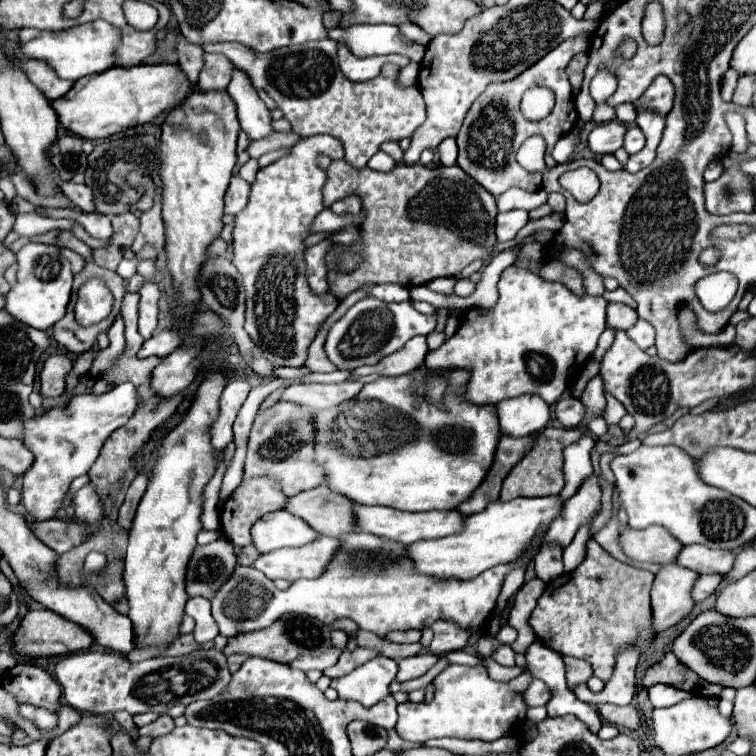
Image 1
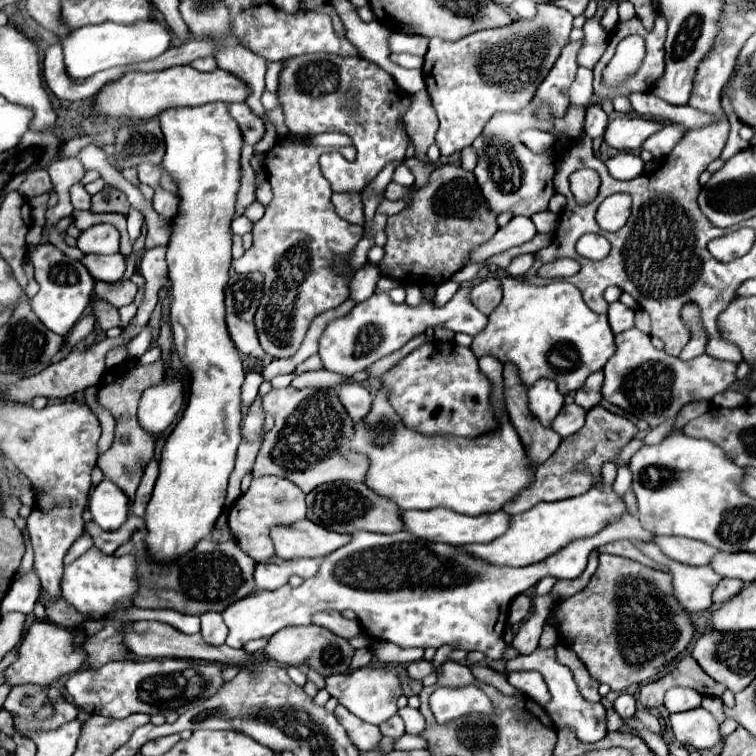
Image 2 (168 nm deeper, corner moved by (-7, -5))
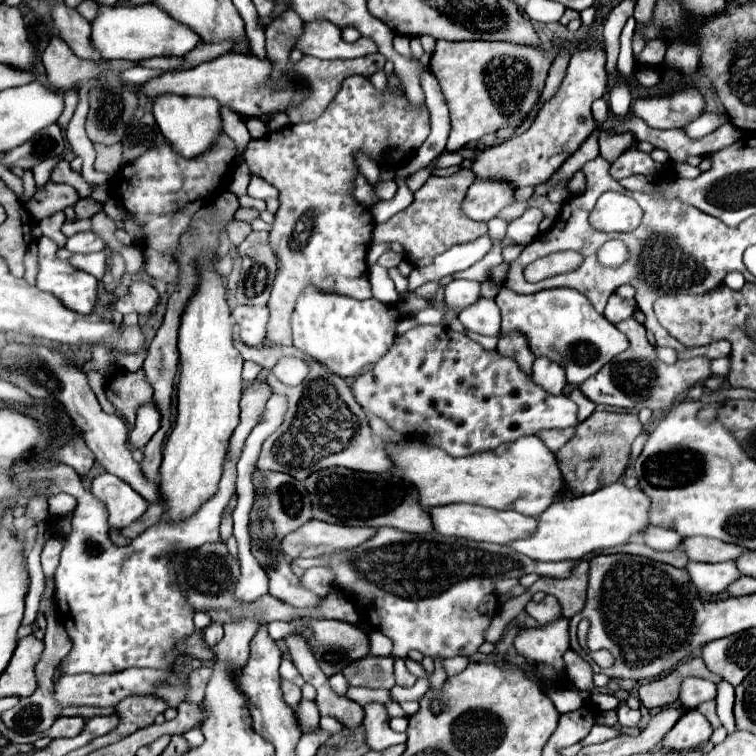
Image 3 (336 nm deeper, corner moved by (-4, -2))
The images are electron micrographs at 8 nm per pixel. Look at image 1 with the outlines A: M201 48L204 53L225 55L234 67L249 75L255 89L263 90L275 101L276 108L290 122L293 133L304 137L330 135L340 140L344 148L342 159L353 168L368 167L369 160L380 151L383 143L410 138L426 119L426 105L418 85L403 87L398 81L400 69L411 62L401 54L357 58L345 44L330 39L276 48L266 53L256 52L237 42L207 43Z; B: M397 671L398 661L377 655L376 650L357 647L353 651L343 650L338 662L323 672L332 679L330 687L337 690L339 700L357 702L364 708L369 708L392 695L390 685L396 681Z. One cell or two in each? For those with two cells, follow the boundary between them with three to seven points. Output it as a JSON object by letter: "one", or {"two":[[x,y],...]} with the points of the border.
{"A":{"two":[[339,43],[337,64],[341,72],[353,81],[375,77],[388,62],[400,68]]},"B":{"two":[[377,656],[364,661],[345,674],[331,678]]}}

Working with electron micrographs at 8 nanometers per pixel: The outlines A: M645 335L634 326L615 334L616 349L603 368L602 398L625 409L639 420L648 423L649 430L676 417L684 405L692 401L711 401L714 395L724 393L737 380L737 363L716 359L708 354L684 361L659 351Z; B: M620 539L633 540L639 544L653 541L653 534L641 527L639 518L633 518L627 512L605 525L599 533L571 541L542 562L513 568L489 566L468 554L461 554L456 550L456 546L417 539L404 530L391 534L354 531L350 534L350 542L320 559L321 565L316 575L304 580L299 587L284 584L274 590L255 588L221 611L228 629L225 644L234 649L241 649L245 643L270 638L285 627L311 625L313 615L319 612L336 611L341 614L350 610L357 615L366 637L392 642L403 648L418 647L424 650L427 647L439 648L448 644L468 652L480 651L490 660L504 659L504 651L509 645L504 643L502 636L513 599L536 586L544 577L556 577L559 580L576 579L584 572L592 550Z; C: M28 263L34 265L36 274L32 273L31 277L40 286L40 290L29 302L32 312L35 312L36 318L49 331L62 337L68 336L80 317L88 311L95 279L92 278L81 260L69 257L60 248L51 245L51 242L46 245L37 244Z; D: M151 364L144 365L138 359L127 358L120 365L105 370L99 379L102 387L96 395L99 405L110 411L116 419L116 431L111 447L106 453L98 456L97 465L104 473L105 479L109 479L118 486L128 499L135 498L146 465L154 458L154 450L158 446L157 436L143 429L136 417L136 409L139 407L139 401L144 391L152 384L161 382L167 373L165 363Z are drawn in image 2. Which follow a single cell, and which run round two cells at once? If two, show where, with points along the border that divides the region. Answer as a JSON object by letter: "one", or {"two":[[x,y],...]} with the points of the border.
{"A":"one","B":"one","C":"one","D":"one"}

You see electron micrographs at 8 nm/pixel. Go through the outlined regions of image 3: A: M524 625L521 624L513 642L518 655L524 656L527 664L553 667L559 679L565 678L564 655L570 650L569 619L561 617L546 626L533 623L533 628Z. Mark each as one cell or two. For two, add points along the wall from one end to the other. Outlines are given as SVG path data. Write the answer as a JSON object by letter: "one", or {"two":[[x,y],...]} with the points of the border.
{"A":"one"}

